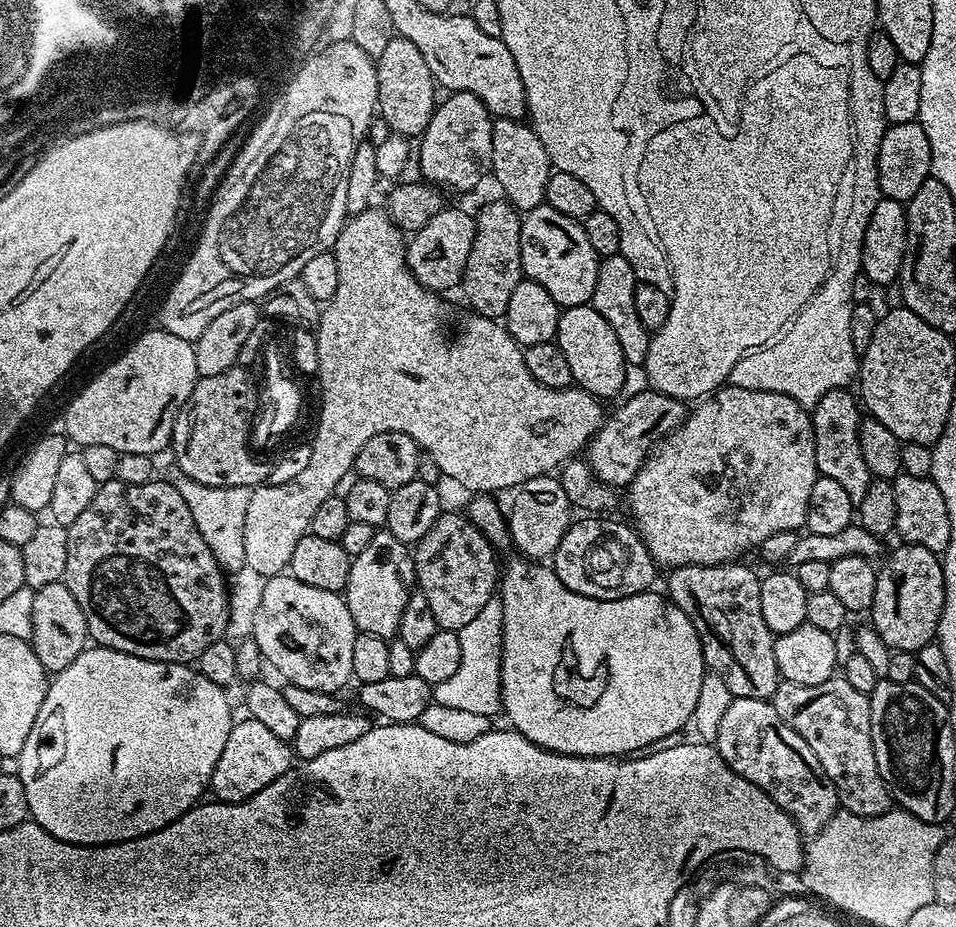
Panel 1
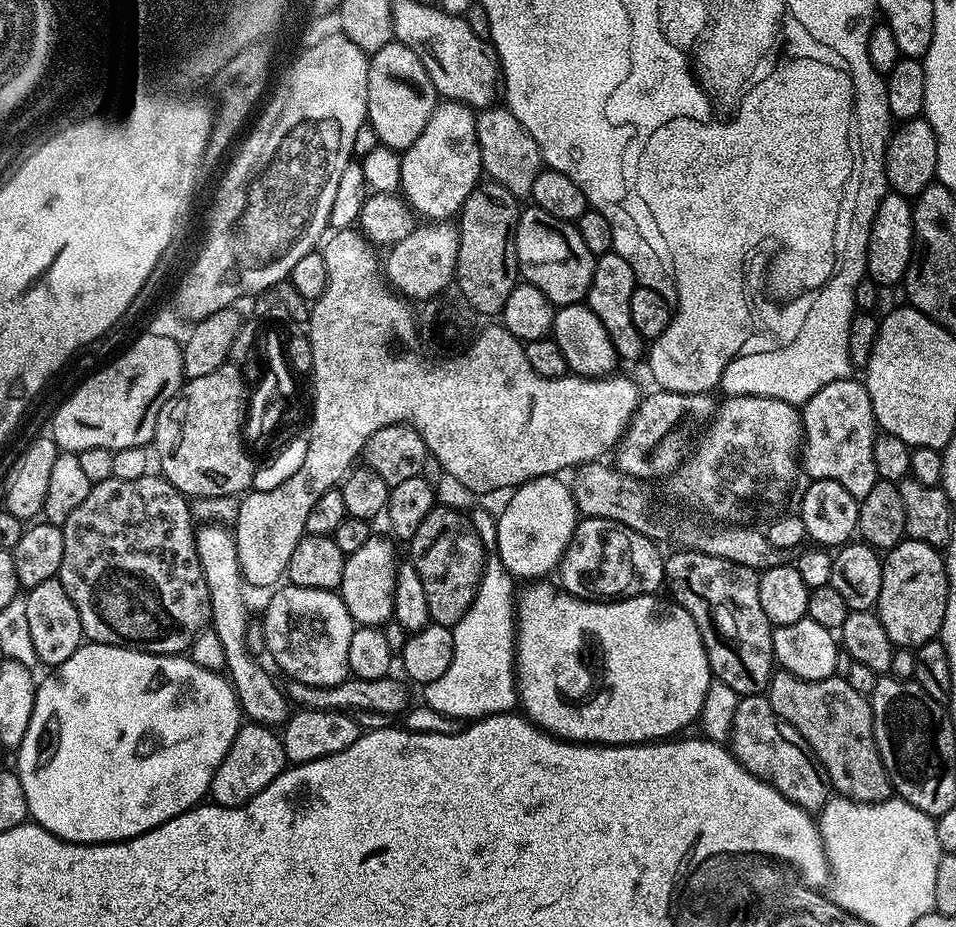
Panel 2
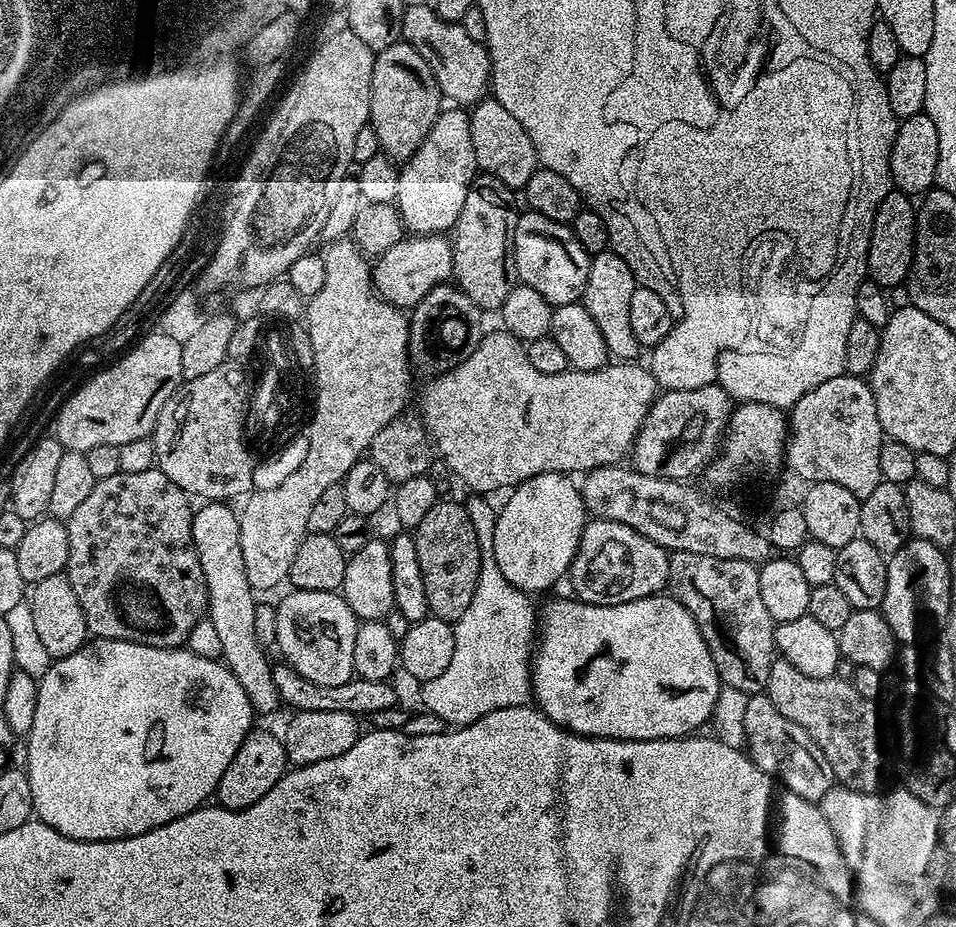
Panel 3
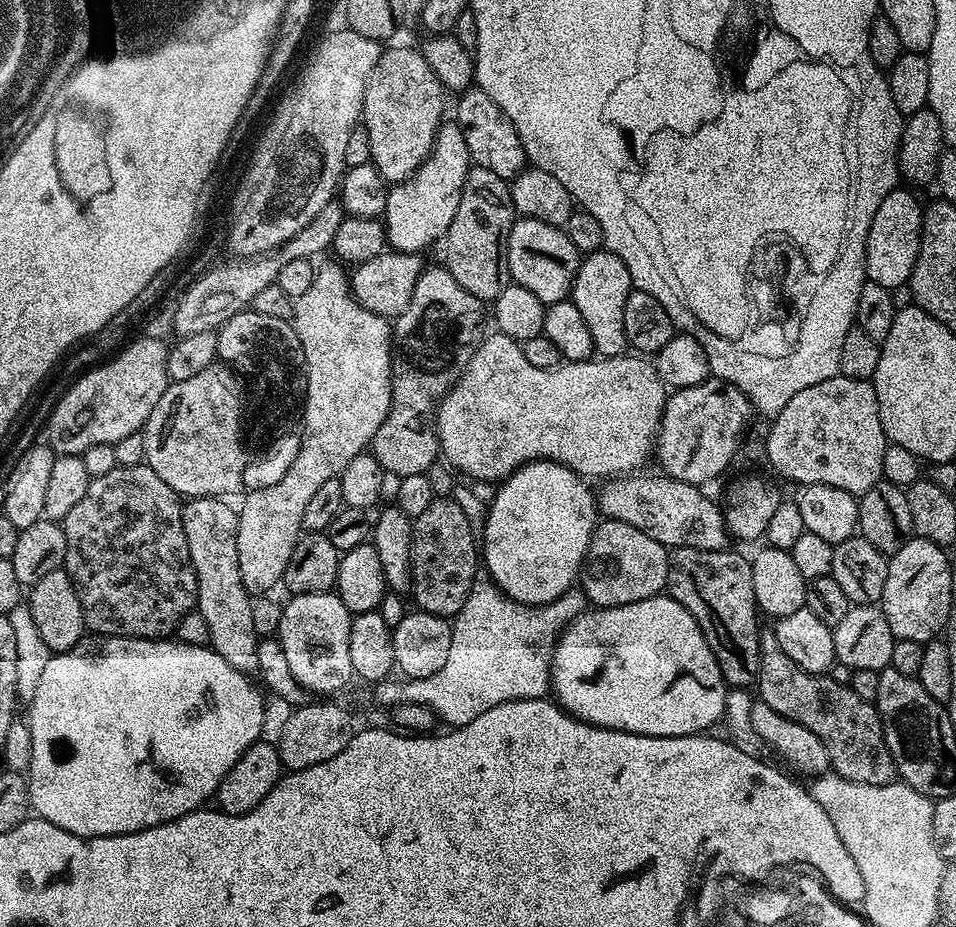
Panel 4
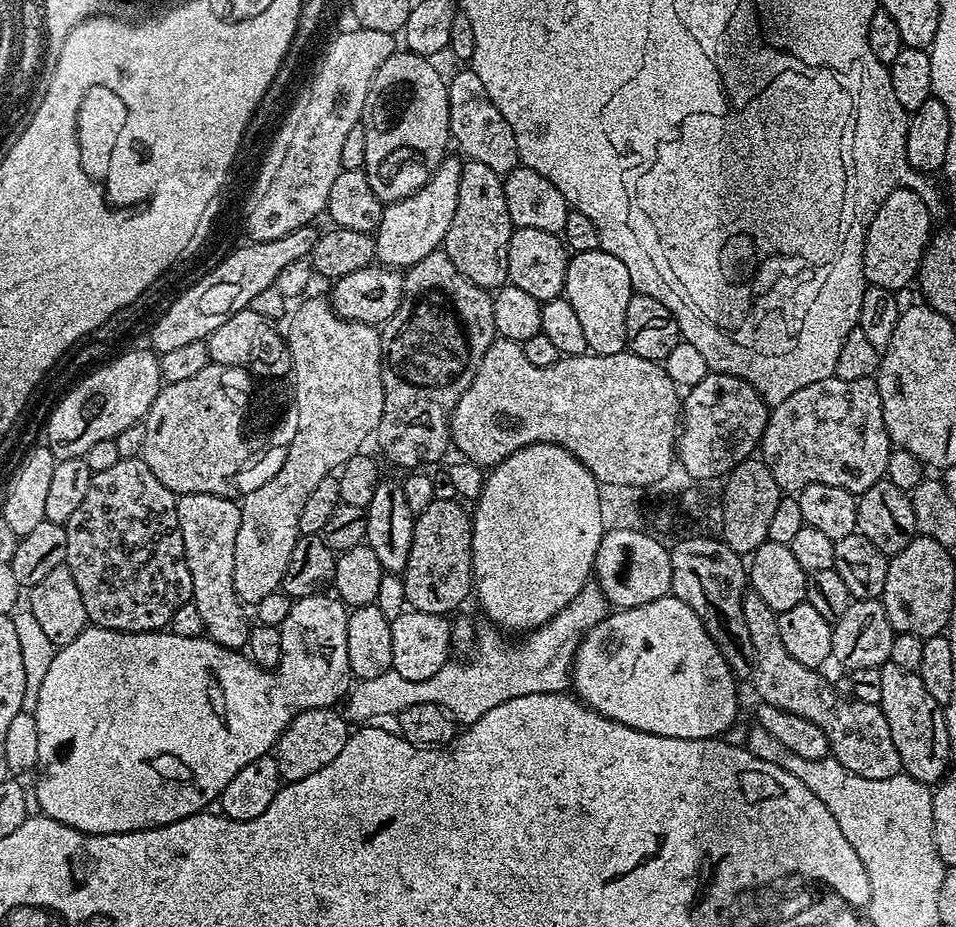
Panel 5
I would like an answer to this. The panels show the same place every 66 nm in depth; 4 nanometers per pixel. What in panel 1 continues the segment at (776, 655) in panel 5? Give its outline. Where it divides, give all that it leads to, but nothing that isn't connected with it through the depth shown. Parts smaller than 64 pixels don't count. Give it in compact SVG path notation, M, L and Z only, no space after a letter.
M840 674L833 675L826 682L818 682L818 686L802 686L781 679L770 703L774 710L778 710L778 718L782 718L782 722L786 722L786 726L790 726L790 730L801 736L810 750L814 750L814 758L818 758L818 762L822 762L822 770L826 770L826 778L834 782L836 799L843 811L864 816L868 820L893 811L892 791L878 770L878 758L874 758L874 742L870 734L870 699L865 693L854 690L854 686L850 686L850 682L846 682Z

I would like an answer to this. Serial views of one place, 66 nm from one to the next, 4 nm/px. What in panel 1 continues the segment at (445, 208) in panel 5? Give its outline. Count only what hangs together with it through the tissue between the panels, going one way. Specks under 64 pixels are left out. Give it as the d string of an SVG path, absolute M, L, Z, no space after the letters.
M453 92L445 95L432 110L432 117L422 135L420 143L420 172L425 181L441 189L457 188L460 192L468 192L489 171L492 163L492 121L494 119L487 106L474 94L469 92Z

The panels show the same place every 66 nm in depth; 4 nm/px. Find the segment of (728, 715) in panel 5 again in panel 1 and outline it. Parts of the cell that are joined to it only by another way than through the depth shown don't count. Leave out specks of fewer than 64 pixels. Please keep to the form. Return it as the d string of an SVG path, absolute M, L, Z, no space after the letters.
M516 554L516 555L513 555L513 557L514 557L514 558L513 558L513 560L512 560L512 561L510 561L510 562L509 562L509 564L508 564L508 565L506 565L506 566L505 566L505 568L504 568L504 565L503 565L503 568L502 568L502 575L501 575L501 576L500 576L500 577L499 577L499 580L498 580L498 599L499 599L499 601L500 601L500 604L501 604L501 610L502 610L502 624L501 624L501 630L502 630L502 634L501 634L501 664L500 664L500 670L501 670L501 680L500 680L500 682L501 682L501 690L500 690L500 692L501 692L501 702L502 702L502 704L503 704L503 707L502 707L502 712L503 712L503 715L505 715L505 714L506 714L506 715L508 715L508 720L509 720L509 722L510 722L510 723L512 723L512 724L509 724L509 725L511 725L511 727L512 727L512 728L513 728L513 729L515 729L515 731L518 731L518 732L520 732L520 733L521 733L521 734L523 734L523 735L524 735L524 737L525 737L525 738L527 738L527 740L529 740L529 741L530 741L530 742L534 742L534 743L535 743L535 744L536 744L536 745L537 745L537 746L538 746L538 747L540 747L540 748L545 748L545 750L546 750L546 751L547 751L547 752L557 752L557 753L558 753L558 754L559 754L559 756L591 756L591 757L593 757L593 758L624 758L624 757L627 757L627 756L628 756L628 755L629 755L629 754L636 754L636 753L639 753L639 752L640 752L640 751L641 751L641 750L648 750L648 749L651 749L651 748L652 748L652 747L653 747L653 746L656 746L656 745L659 745L659 744L660 744L660 743L661 743L661 742L664 742L664 741L660 741L660 742L659 742L659 740L664 740L664 739L666 739L666 738L667 738L667 736L672 736L672 735L674 735L674 734L675 734L675 732L676 732L676 731L678 731L678 730L679 730L679 728L680 728L680 727L682 727L682 726L683 726L683 724L684 724L684 727L685 727L685 725L687 725L687 724L688 724L688 723L689 723L689 721L691 721L691 718L692 718L692 715L693 715L693 714L694 714L694 706L695 706L695 705L696 705L696 703L698 703L698 693L699 693L699 690L700 690L700 688L701 688L701 686L702 686L702 678L703 678L703 677L704 677L704 673L705 673L705 671L706 671L706 665L705 665L705 662L704 662L704 655L703 655L703 654L702 654L702 646L701 646L701 645L700 645L700 639L699 639L699 638L698 638L698 634L697 634L697 633L696 633L696 631L695 631L695 630L694 630L694 626L693 626L693 625L692 625L692 623L691 623L691 622L690 622L690 618L686 618L686 614L682 614L682 610L681 610L681 609L680 609L680 607L678 607L678 605L676 605L676 604L673 604L673 603L671 603L671 602L669 602L669 601L668 601L668 600L667 600L667 599L665 599L665 597L664 597L664 596L663 596L663 595L660 595L660 596L661 596L661 597L660 597L660 596L655 596L655 594L654 594L654 593L655 593L655 591L652 591L652 590L649 590L649 591L647 591L647 592L640 592L640 593L638 593L638 594L637 594L637 595L636 595L636 596L627 596L627 597L626 597L626 598L622 598L622 599L621 599L621 600L595 600L595 599L594 599L594 598L590 598L590 597L589 597L589 596L583 596L583 595L582 595L582 594L574 594L574 593L573 593L573 592L571 592L571 591L570 591L570 590L569 590L569 589L568 589L568 588L567 588L567 587L566 587L566 586L562 586L562 582L561 582L561 581L560 581L560 580L559 580L559 578L557 578L557 577L556 577L556 574L555 574L555 571L553 571L553 569L552 569L552 568L551 568L551 567L549 567L549 565L548 565L548 564L547 564L547 563L544 563L544 562L537 562L537 561L536 561L536 560L535 560L535 559L532 559L532 558L525 558L525 557L524 557L524 556L523 556L523 555L520 555L520 554Z

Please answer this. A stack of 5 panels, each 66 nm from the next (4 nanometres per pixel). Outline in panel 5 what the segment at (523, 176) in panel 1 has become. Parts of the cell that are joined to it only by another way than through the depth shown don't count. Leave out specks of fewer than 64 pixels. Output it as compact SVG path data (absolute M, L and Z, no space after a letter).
M464 66L461 72L447 77L448 109L450 110L450 126L448 127L451 139L461 148L467 159L482 162L490 166L502 178L514 171L520 164L518 142L514 142L514 130L510 130L510 122L502 118L498 106L490 102L490 94L486 94L486 86L482 86L478 74L471 66Z

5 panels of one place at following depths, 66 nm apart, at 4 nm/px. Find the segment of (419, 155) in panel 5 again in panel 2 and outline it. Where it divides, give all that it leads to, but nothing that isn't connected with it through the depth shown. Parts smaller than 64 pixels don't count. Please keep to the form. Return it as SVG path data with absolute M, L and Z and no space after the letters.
M393 42L371 53L368 62L368 118L379 143L387 148L408 148L426 130L430 114L438 103L438 93L426 74L426 66L410 46Z

